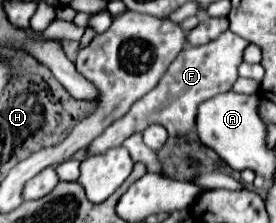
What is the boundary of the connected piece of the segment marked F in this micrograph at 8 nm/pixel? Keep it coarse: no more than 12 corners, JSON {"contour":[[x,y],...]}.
{"contour":[[236,33],[182,49],[160,83],[90,143],[118,147],[154,123],[190,133],[198,105],[232,89]]}

